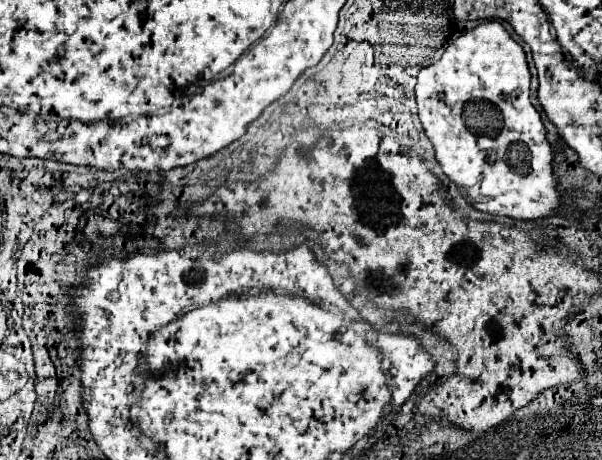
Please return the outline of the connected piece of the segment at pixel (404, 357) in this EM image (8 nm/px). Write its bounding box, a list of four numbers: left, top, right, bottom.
[369,325,435,407]

